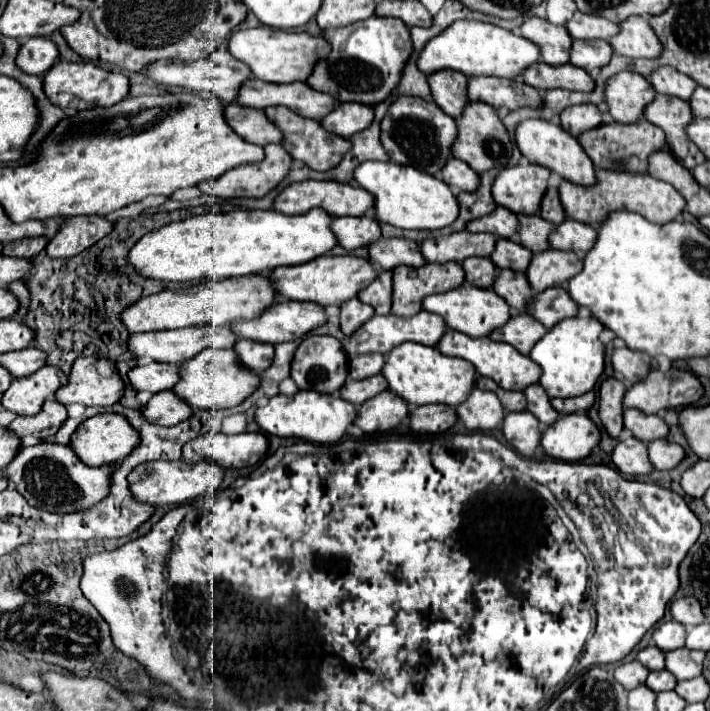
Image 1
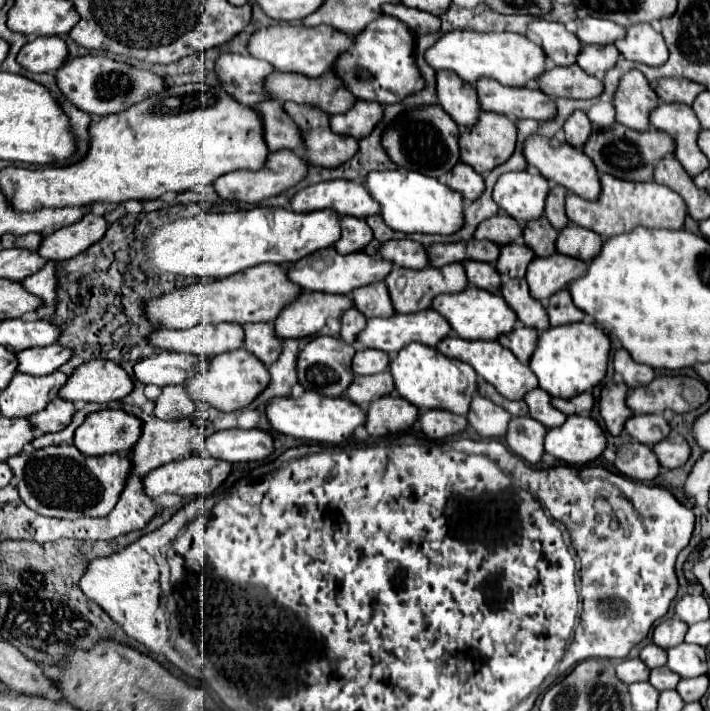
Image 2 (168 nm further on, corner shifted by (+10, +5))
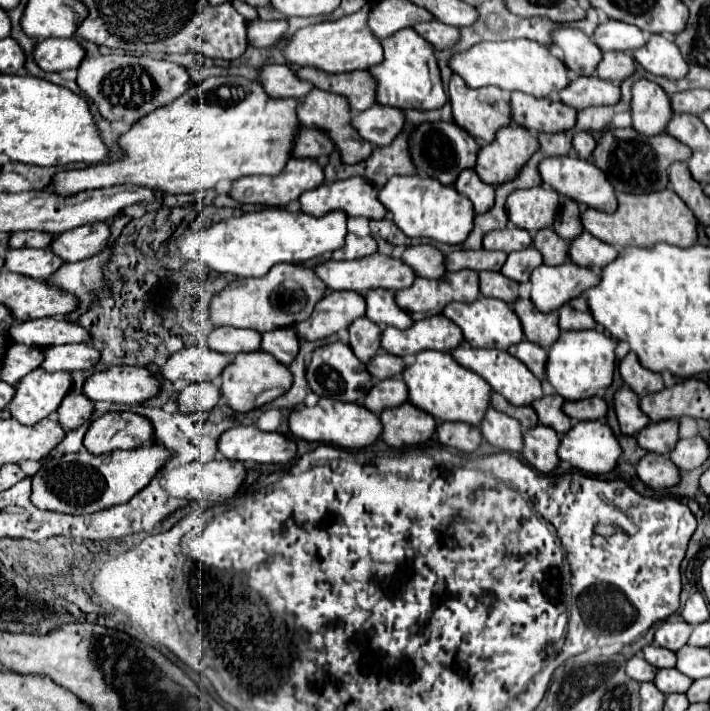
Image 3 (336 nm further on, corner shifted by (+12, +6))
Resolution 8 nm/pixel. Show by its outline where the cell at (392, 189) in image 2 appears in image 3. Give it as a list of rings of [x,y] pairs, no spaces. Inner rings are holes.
[[[396,175],[380,189],[378,199],[392,213],[392,221],[398,225],[398,229],[402,233],[406,233],[408,237],[430,237],[430,239],[442,241],[442,243],[462,243],[474,227],[474,223],[472,223],[474,221],[474,207],[470,203],[470,199],[460,195],[452,185],[442,185],[440,181],[436,181],[432,177]]]

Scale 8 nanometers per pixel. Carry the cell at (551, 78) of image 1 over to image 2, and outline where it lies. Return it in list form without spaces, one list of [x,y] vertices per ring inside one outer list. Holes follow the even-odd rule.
[[[578,64],[566,66],[566,68],[554,66],[554,68],[550,68],[548,72],[544,72],[544,76],[540,76],[540,78],[536,80],[536,84],[538,84],[538,88],[540,88],[544,94],[548,94],[548,96],[552,96],[552,98],[584,98],[584,100],[590,100],[590,98],[598,98],[598,96],[604,92],[602,80],[598,80],[598,78],[594,78],[594,76],[588,76]]]

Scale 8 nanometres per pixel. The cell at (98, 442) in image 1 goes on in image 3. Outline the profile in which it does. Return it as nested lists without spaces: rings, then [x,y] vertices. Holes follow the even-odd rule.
[[[110,411],[94,419],[84,437],[84,447],[92,455],[116,449],[136,449],[152,439],[152,423],[132,411]]]

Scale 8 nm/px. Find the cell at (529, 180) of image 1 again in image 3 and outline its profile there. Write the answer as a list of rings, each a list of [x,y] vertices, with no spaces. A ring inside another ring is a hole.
[[[544,185],[532,187],[532,189],[516,189],[508,195],[506,211],[508,219],[530,233],[552,227],[554,217],[560,207],[560,195],[554,189],[548,189]]]

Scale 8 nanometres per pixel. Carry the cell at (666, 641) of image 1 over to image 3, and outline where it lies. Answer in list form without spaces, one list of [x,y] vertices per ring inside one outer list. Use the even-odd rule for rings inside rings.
[[[666,621],[662,623],[654,633],[654,643],[660,647],[666,647],[670,651],[678,651],[682,645],[686,645],[688,637],[692,633],[692,625],[678,621]]]

